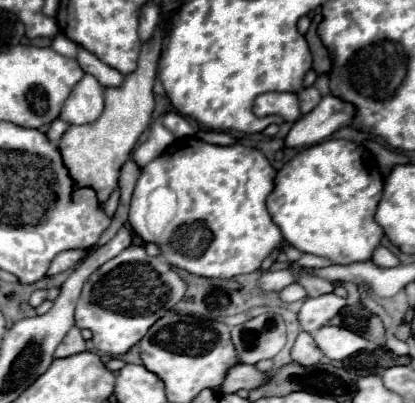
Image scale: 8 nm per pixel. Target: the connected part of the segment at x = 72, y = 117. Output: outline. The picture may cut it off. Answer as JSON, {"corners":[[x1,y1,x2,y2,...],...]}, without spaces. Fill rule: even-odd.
{"corners":[[85,74,69,94,59,118,70,125,89,124,103,112,103,86,95,76]]}

